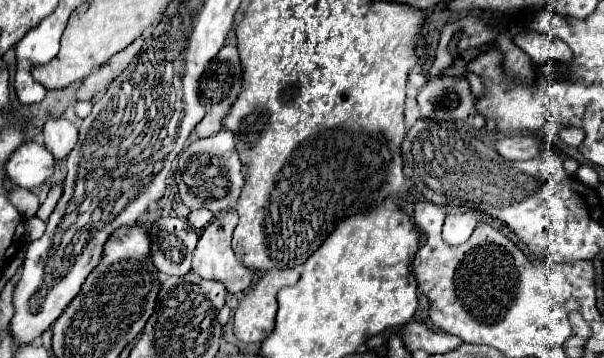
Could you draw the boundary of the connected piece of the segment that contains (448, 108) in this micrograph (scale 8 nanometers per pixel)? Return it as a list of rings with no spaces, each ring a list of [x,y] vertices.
[[[432,77],[416,95],[422,119],[466,121],[482,129],[486,119],[476,109],[476,97],[470,93],[466,77]]]

